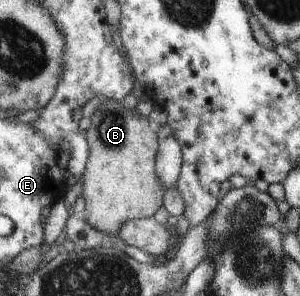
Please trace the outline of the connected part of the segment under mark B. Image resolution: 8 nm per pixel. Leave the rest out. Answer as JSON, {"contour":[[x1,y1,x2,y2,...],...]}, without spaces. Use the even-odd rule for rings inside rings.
{"contour":[[107,98,91,116,92,124,86,131,88,137,90,156,86,170,81,176,85,198,85,211,82,216,98,230,107,233,119,233,125,220,131,218,146,218,152,216,162,205,164,187,157,177,155,169,157,153,157,137,149,129,145,115,133,108,126,108,121,100]]}

